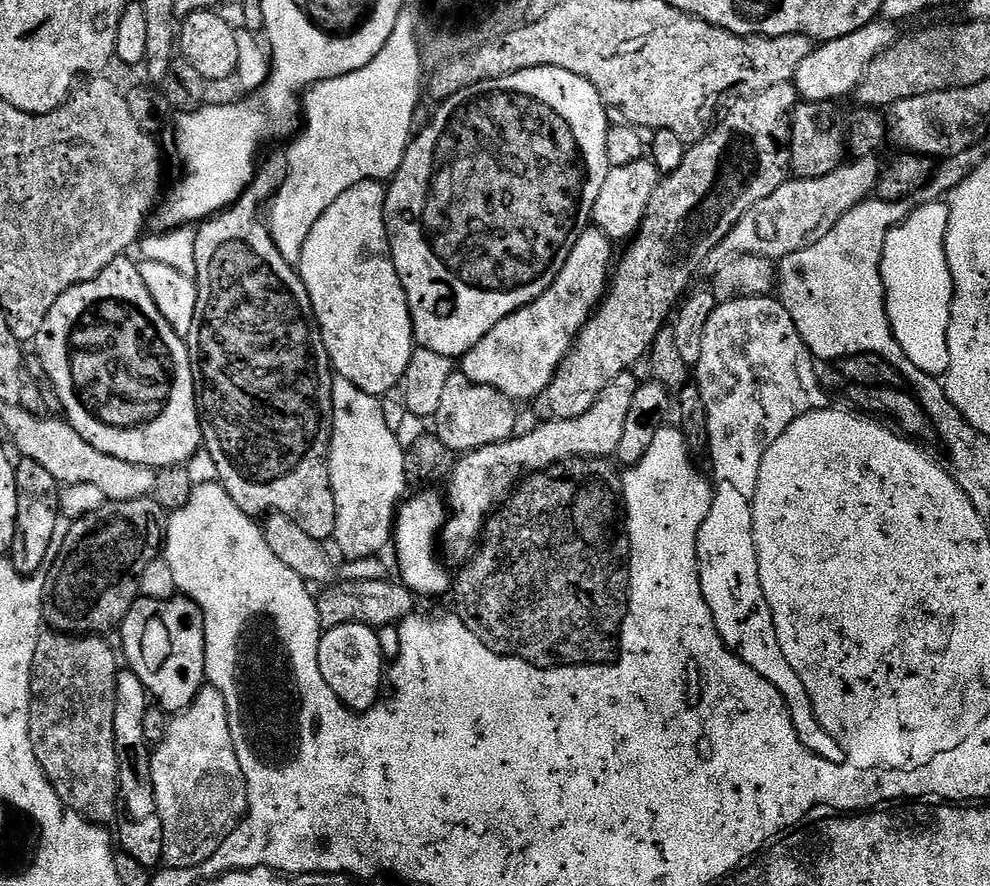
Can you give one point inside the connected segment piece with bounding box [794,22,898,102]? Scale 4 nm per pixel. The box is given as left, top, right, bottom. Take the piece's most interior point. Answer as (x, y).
(835, 68)

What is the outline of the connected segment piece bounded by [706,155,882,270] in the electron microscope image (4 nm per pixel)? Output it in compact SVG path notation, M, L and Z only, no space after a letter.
M875 155L861 156L853 159L853 164L845 162L822 178L790 178L770 198L762 198L762 202L746 210L738 226L708 256L707 267L721 268L735 256L761 256L779 262L790 254L798 254L798 250L806 250L806 246L814 246L814 242L822 242L847 212L864 203L875 191L882 167L876 159Z

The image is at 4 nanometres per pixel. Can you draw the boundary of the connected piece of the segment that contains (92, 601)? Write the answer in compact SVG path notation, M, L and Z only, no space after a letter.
M143 496L130 502L110 500L104 503L102 510L94 510L94 514L86 518L71 521L67 528L63 533L64 541L63 536L59 541L58 551L51 565L52 573L47 573L46 576L44 624L51 631L65 634L108 634L111 628L112 631L119 629L130 606L134 606L140 596L139 580L143 571L161 555L166 539L166 511L152 496Z

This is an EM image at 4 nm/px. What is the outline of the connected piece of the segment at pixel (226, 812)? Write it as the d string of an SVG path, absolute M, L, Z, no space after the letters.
M205 686L194 702L183 712L171 717L168 729L152 752L150 779L160 832L164 835L162 860L169 868L197 868L204 864L230 838L240 821L248 815L248 779L242 774L234 738L230 734L230 722L226 702L218 689Z

